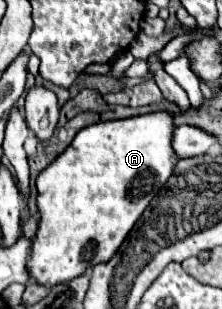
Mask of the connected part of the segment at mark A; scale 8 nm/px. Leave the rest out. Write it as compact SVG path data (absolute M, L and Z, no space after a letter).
M166 110L98 122L82 128L74 136L72 144L46 170L40 172L36 180L40 224L36 236L32 238L32 256L28 260L30 276L34 276L38 284L54 286L72 280L74 276L84 274L94 264L106 262L110 260L110 256L114 256L122 240L128 236L130 228L156 196L156 190L162 188L174 174L178 156L172 148L172 134L174 116Z

